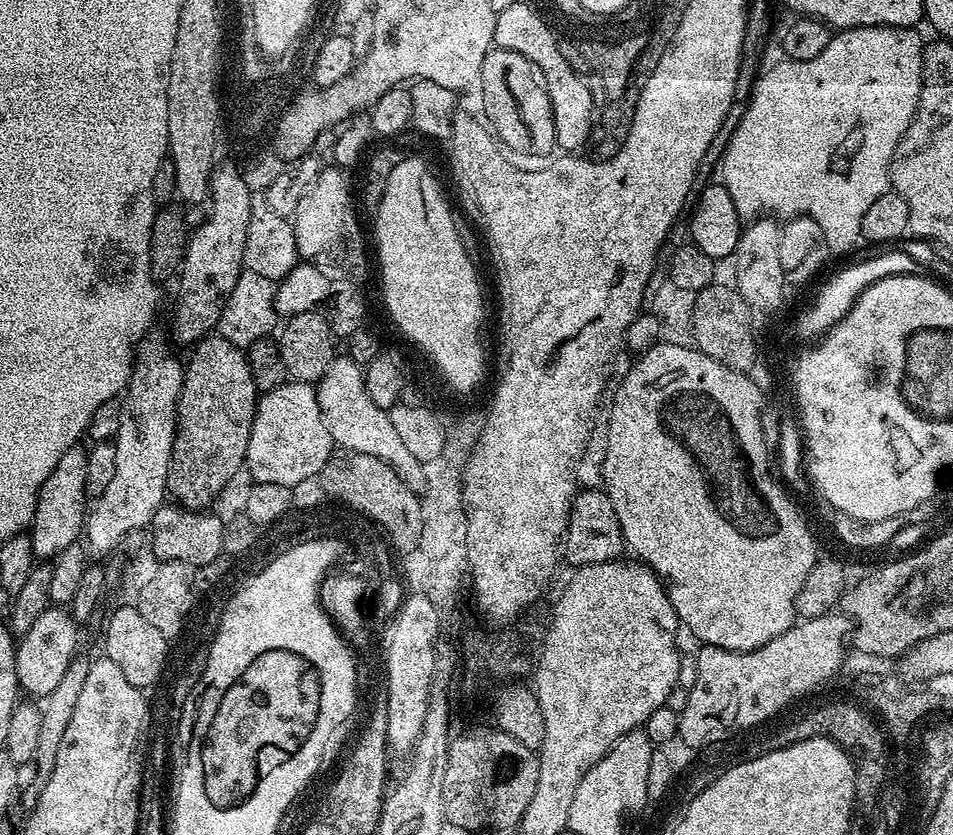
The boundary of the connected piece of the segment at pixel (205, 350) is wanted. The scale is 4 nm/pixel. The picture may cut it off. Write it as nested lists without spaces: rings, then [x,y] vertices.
[[[209,334],[203,340],[197,340],[191,352],[192,357],[186,360],[182,390],[176,403],[176,437],[168,471],[168,492],[180,507],[204,510],[212,506],[208,504],[214,503],[216,495],[245,467],[258,389],[251,376],[245,349],[232,345],[226,338]]]

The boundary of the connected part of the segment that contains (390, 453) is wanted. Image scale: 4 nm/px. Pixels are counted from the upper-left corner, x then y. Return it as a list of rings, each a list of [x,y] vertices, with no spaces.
[[[337,355],[315,389],[320,419],[328,427],[333,445],[346,452],[365,452],[374,458],[382,458],[382,462],[389,464],[402,481],[410,480],[415,475],[419,460],[410,451],[405,451],[398,430],[394,430],[394,422],[390,422],[388,409],[374,406],[370,394],[366,394],[364,368],[361,365],[349,360],[347,355]]]

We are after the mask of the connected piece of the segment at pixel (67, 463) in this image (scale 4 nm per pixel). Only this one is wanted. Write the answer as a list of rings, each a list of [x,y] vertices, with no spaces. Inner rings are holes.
[[[83,447],[68,448],[66,454],[58,458],[58,466],[50,470],[50,478],[42,482],[40,496],[36,500],[36,509],[30,515],[32,554],[37,561],[51,561],[62,550],[66,550],[66,546],[77,543],[85,531],[86,509],[90,504],[90,497],[86,490],[87,457],[88,453]]]

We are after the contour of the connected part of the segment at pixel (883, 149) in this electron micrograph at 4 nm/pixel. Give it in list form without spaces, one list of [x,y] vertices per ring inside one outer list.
[[[866,26],[865,28],[846,28],[837,31],[833,35],[830,46],[818,54],[818,58],[809,60],[781,59],[781,64],[776,64],[768,73],[766,71],[759,77],[755,91],[747,101],[748,109],[741,124],[737,126],[736,133],[725,150],[727,159],[727,180],[730,190],[730,198],[734,198],[734,206],[742,218],[756,218],[761,214],[771,214],[773,217],[795,218],[797,216],[809,216],[816,220],[824,235],[824,241],[829,253],[848,252],[856,243],[861,243],[862,217],[866,210],[884,192],[889,191],[890,177],[888,167],[892,164],[894,150],[906,134],[910,122],[916,117],[916,107],[920,101],[920,81],[924,74],[924,46],[925,37],[919,36],[916,28],[883,28],[882,26]]]

